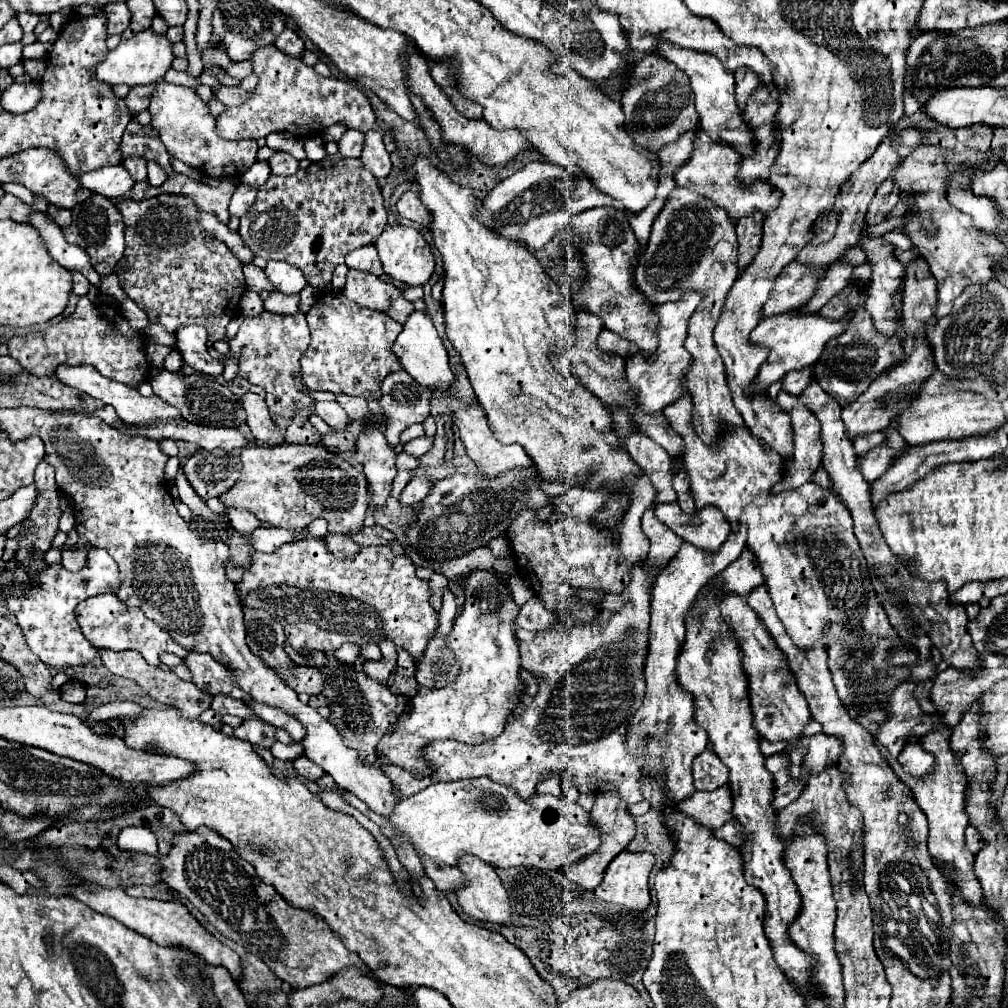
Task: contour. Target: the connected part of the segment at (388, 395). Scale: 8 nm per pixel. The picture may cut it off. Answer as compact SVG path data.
M405 370L389 374L381 384L381 408L387 412L385 438L391 446L399 444L399 436L413 424L423 424L429 412L431 394L421 388Z

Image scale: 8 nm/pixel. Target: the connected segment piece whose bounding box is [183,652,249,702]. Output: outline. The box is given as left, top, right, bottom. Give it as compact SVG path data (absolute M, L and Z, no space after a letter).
M189 652L187 658L183 658L183 662L191 670L193 684L199 690L207 694L235 696L235 698L241 698L243 702L249 700L249 694L237 688L237 684L233 684L233 678L229 676L229 668L225 668L223 664L217 664L217 660L213 660L209 654Z

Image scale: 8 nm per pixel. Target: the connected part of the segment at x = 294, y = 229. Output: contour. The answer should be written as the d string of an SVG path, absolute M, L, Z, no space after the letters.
M335 156L335 158L325 158L321 162L313 162L309 168L301 168L297 174L293 176L271 176L261 188L259 188L259 194L257 194L257 200L253 204L253 208L249 208L249 212L241 218L241 226L239 226L239 234L243 238L243 242L253 250L255 256L261 256L265 260L285 260L285 262L291 262L295 264L297 268L303 270L307 282L313 286L313 288L327 288L327 284L331 282L331 276L333 276L333 270L337 264L343 264L345 260L345 254L355 250L355 248L361 248L361 246L367 246L371 242L375 242L375 238L385 230L387 226L387 210L383 206L383 196L381 196L381 190L377 186L377 180L375 176L361 164L359 158L341 158L341 156Z

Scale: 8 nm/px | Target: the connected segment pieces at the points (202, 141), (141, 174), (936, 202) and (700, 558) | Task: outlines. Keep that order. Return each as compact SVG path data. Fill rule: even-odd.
M159 82L149 112L153 116L151 126L157 130L167 152L173 158L179 158L185 164L193 166L195 170L205 172L207 176L221 178L223 174L223 178L239 178L257 162L257 142L231 142L221 138L217 132L217 122L209 112L209 104L203 102L193 88Z
M129 156L123 160L123 166L133 174L133 178L145 180L147 178L147 160L145 158L137 158L137 156Z
M919 144L907 158L903 158L897 166L895 166L895 182L905 190L909 192L913 188L915 182L925 182L925 204L917 206L913 204L911 212L913 216L909 218L909 224L907 224L907 234L913 242L913 246L919 250L921 256L927 258L929 266L931 266L931 274L935 276L937 280L937 296L939 296L939 306L937 306L937 318L945 318L949 316L951 308L953 308L953 300L971 284L989 284L993 280L999 280L1003 274L1007 274L1007 268L995 260L997 254L1005 254L1005 246L991 234L987 232L981 232L979 228L973 226L973 220L971 216L965 216L961 210L957 210L955 206L949 204L947 200L947 184L951 180L949 176L949 168L957 166L957 168L993 168L997 162L1001 162L1001 152L993 152L993 150L987 150L987 152L979 152L979 150L961 150L961 152L955 152L955 150L943 150L939 146L925 146L925 144Z
M741 528L739 532L731 532L729 540L721 546L719 552L715 552L713 556L709 556L709 552L701 552L701 548L693 548L693 544L683 544L681 550L677 552L677 556L661 570L661 574L657 576L655 588L653 588L653 602L651 602L651 626L649 626L649 654L645 660L645 682L647 682L647 690L645 690L645 698L643 704L637 710L635 716L630 719L630 726L627 735L627 748L629 752L633 752L633 756L645 754L645 764L641 768L643 774L653 776L659 792L661 792L661 806L669 806L675 802L681 802L689 796L693 796L695 786L693 786L693 774L691 774L691 764L693 758L697 754L701 754L707 746L707 734L703 728L697 726L697 722L693 720L693 700L691 696L677 684L675 678L675 660L677 660L677 652L685 640L685 612L689 608L689 604L695 600L695 596L699 594L699 590L713 578L717 576L721 570L725 570L729 564L733 564L743 548L745 548L745 540L747 540L747 532L745 528Z

